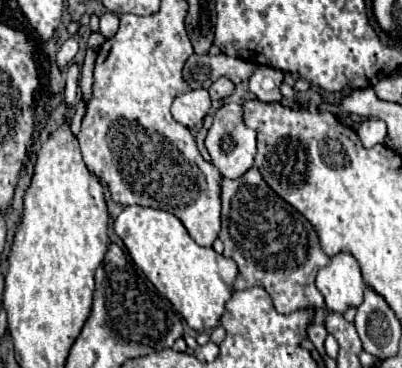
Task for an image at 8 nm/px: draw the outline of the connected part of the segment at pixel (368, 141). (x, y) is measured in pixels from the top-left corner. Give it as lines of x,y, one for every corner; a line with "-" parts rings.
366,119
358,127
358,137
364,147
374,147
386,141
386,123
380,119

